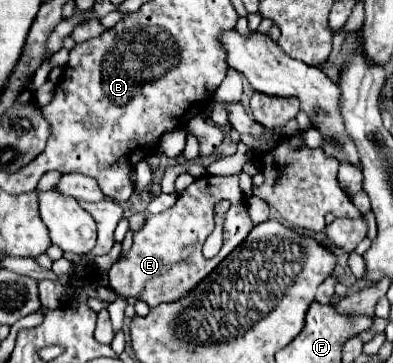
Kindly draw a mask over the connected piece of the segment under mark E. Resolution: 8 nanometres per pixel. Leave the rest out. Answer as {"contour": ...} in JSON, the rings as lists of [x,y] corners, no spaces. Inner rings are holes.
{"contour":[[[202,175],[196,179],[176,201],[176,205],[160,215],[150,215],[142,231],[134,233],[134,243],[126,257],[120,257],[110,269],[110,289],[122,297],[136,297],[148,307],[156,307],[160,303],[180,301],[196,287],[196,283],[204,281],[212,269],[234,249],[238,247],[254,223],[248,217],[246,199],[238,187],[238,175]],[[218,201],[230,201],[228,211],[224,213],[224,245],[220,253],[206,261],[202,257],[202,245],[206,237],[214,231],[214,205]]]}

